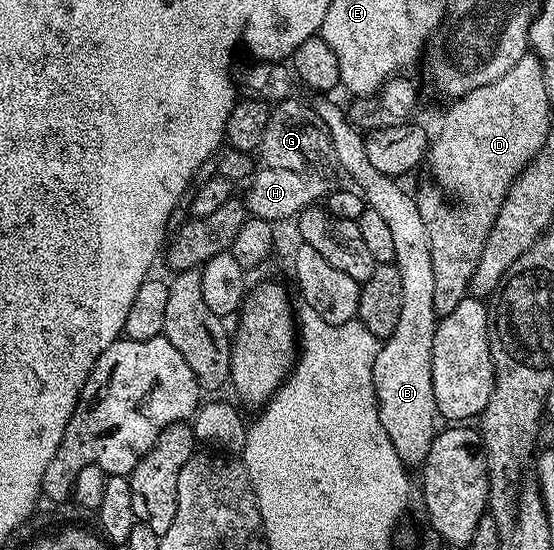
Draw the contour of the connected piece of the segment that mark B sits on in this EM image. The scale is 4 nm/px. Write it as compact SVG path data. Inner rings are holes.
M323 98L317 107L317 119L332 137L337 138L337 160L347 164L347 172L357 184L364 203L377 211L392 232L394 260L401 281L401 313L393 334L380 345L373 366L381 426L389 434L397 454L408 466L422 465L437 431L436 400L432 386L432 342L438 316L433 306L434 275L432 254L425 234L416 197L405 192L394 177L381 174L369 162L364 133L353 127L350 119L331 101Z

